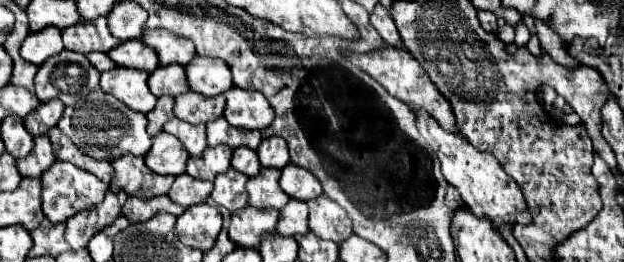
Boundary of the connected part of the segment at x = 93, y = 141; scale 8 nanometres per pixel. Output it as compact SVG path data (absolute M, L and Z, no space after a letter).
M96 89L92 91L92 95L80 99L80 103L66 107L58 127L72 139L72 143L82 153L102 161L112 161L128 153L144 157L152 145L150 135L146 133L146 115L140 115L130 107L124 107L124 103L120 103L114 95L104 93L102 89Z

